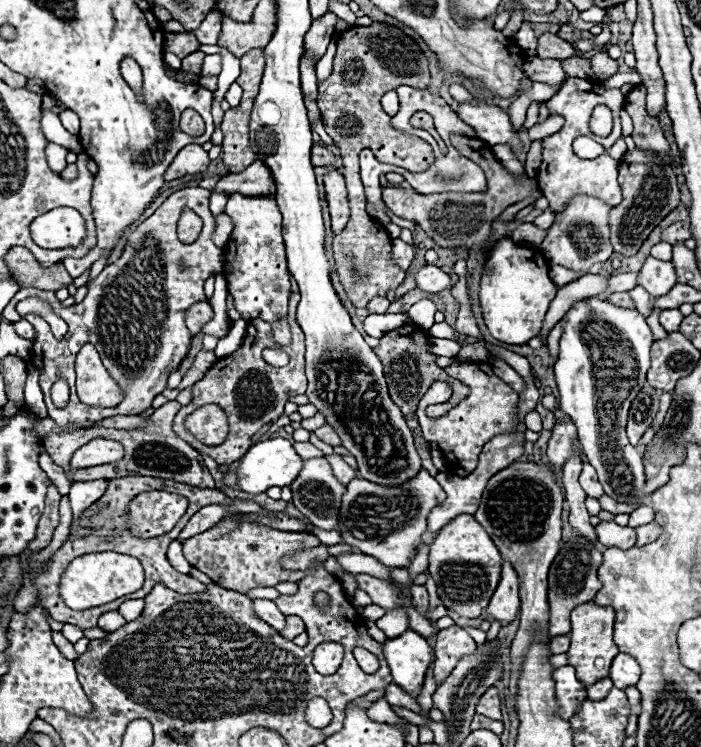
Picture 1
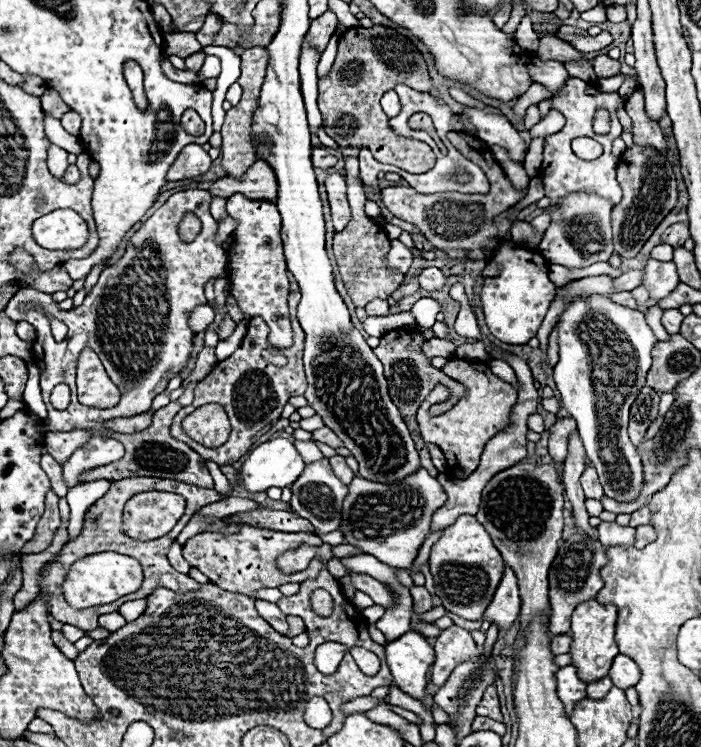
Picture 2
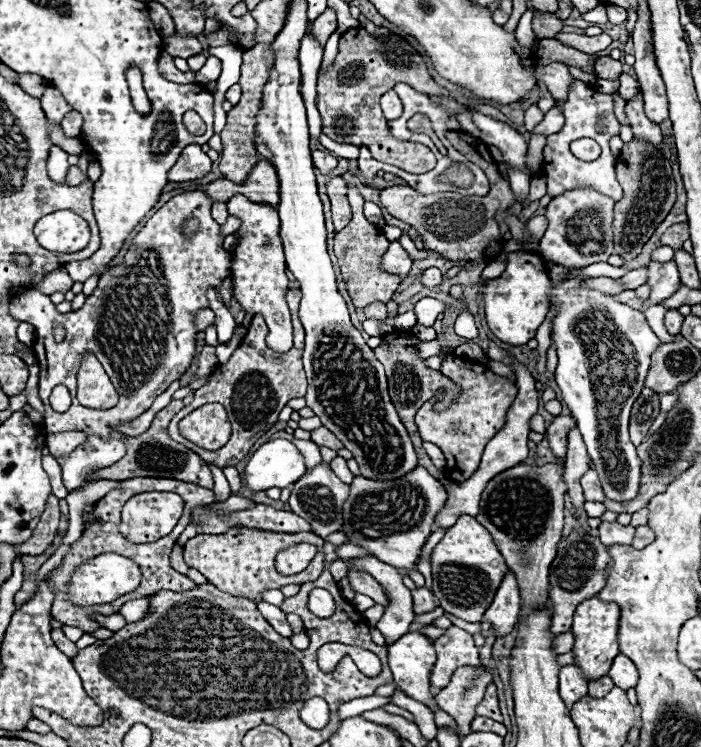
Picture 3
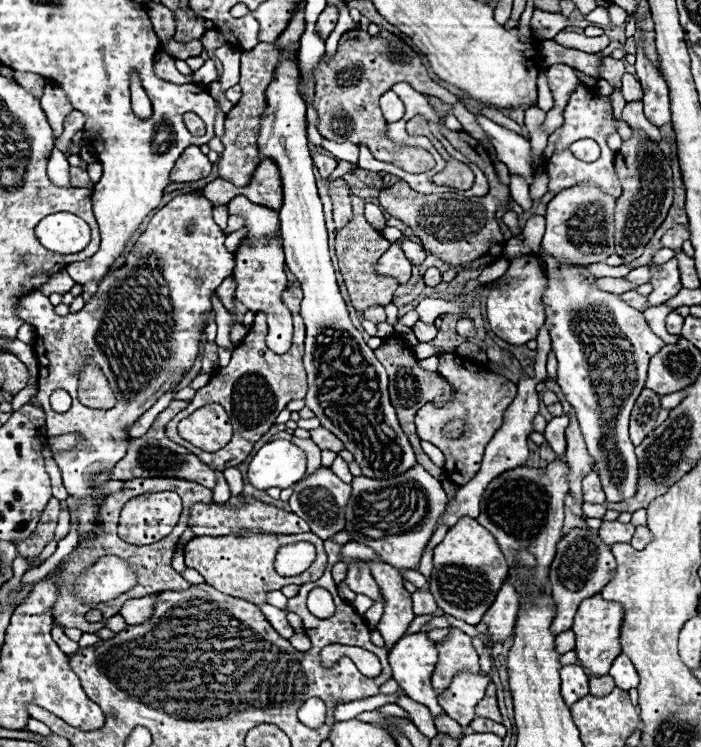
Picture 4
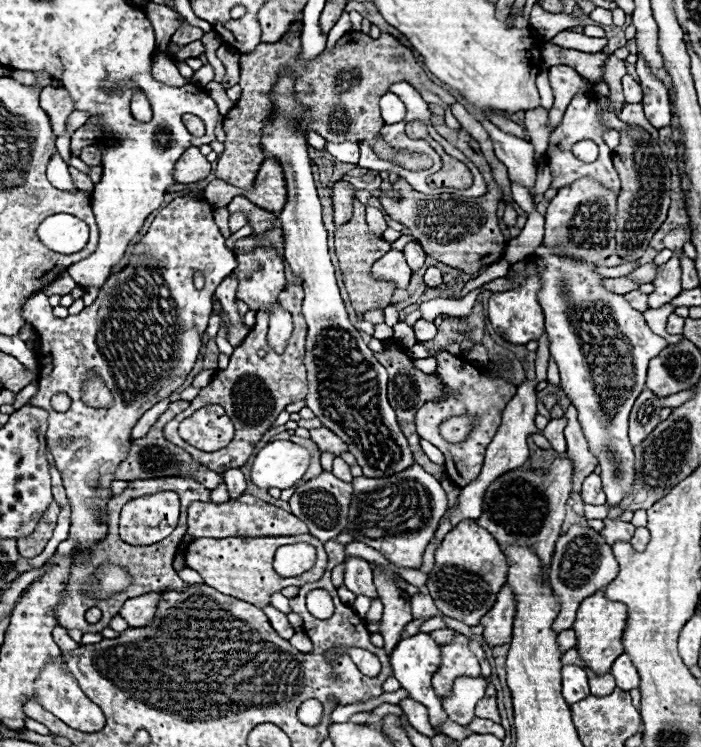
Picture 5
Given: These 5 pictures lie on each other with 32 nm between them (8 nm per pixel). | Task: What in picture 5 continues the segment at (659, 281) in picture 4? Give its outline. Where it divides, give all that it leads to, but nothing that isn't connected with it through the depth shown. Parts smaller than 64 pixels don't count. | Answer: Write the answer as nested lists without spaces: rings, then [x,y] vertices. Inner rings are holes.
[[[676,252],[666,264],[658,266],[658,274],[654,284],[654,292],[648,296],[648,308],[660,308],[668,304],[672,298],[676,298],[682,288],[680,288],[680,278],[682,278],[682,268],[680,268],[680,252]]]

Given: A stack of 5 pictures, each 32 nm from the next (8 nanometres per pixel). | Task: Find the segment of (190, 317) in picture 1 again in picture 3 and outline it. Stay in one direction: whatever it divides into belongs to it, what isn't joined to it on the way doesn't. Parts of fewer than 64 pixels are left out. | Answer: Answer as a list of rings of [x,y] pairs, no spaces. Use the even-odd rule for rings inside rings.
[[[206,308],[206,310],[200,310],[200,312],[198,312],[198,316],[196,316],[196,328],[198,328],[198,332],[206,330],[212,322],[214,322],[214,312],[212,312],[210,308]]]

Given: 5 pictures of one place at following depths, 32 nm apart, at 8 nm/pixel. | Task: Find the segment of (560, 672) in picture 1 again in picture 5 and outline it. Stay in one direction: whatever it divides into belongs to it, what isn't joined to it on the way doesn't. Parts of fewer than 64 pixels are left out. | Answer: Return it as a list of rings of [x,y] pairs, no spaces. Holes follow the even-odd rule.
[[[568,664],[562,668],[562,694],[564,694],[564,700],[568,704],[580,702],[582,698],[590,696],[586,670],[582,666]]]

